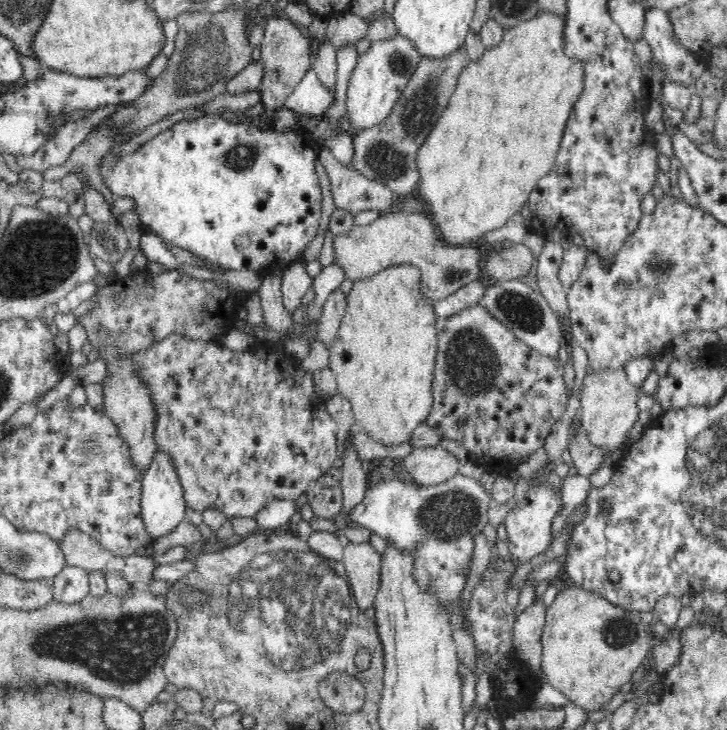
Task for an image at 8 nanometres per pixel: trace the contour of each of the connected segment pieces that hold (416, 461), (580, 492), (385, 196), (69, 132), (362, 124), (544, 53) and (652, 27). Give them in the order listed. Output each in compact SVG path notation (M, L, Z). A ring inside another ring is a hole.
M440 445L416 447L413 451L402 460L402 466L407 468L415 482L419 485L440 484L455 474L459 473L461 468L458 458Z
M576 474L575 476L564 476L560 489L562 491L562 510L552 520L552 540L557 539L565 524L566 517L573 509L582 503L582 496L586 496L586 488L590 488L590 480L587 476Z
M325 146L318 152L318 159L326 168L332 185L332 197L340 211L352 215L364 211L390 212L397 196L383 182L366 178L356 169L345 166Z
M108 104L104 108L94 110L89 115L79 115L77 120L70 121L57 129L54 139L45 143L34 154L15 156L4 153L2 157L9 169L16 174L20 174L24 169L44 173L45 170L52 167L64 165L75 148L86 139L89 130L109 118L112 113L125 104Z
M398 33L394 38L372 42L370 48L359 55L357 65L352 71L348 86L347 118L354 127L354 136L363 130L373 128L392 112L394 104L402 96L414 70L418 68L421 56L416 44L408 37Z
M540 12L530 20L524 20L510 29L505 29L502 40L498 45L491 48L486 47L482 56L474 61L471 60L470 64L467 64L466 68L460 73L456 90L449 98L448 106L442 111L438 123L432 128L428 138L424 140L424 144L420 146L418 156L416 156L416 165L418 165L418 175L420 176L414 194L420 201L426 203L429 212L426 215L434 221L434 224L437 224L441 235L445 237L445 240L449 240L450 244L479 243L478 240L486 232L504 226L514 214L523 210L523 206L526 205L528 197L530 197L538 180L547 176L550 170L554 168L570 111L581 96L582 89L585 86L584 61L566 54L564 30L565 15L552 12Z
M659 8L646 9L643 37L647 40L656 61L662 63L666 78L693 88L696 80L706 70L704 62L698 62L696 56L687 54L685 48L675 42L671 34L668 11Z

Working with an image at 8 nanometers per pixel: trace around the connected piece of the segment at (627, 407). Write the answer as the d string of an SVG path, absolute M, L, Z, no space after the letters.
M608 369L587 373L581 387L580 419L581 427L594 445L603 451L610 452L617 448L625 448L624 438L638 420L637 400L639 388L632 384L624 369Z

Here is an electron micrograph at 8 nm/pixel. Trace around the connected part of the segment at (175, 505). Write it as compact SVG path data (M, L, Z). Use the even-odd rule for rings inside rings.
M158 449L151 458L150 464L142 472L142 494L141 494L141 512L148 531L154 537L168 536L174 532L174 528L185 520L187 502L185 501L185 492L183 491L181 481L178 478L176 465L173 464L172 456L165 451Z

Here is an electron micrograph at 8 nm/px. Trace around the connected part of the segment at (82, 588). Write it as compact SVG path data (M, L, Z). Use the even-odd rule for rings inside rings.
M64 566L53 581L53 596L56 601L72 602L89 594L89 571L78 566Z

